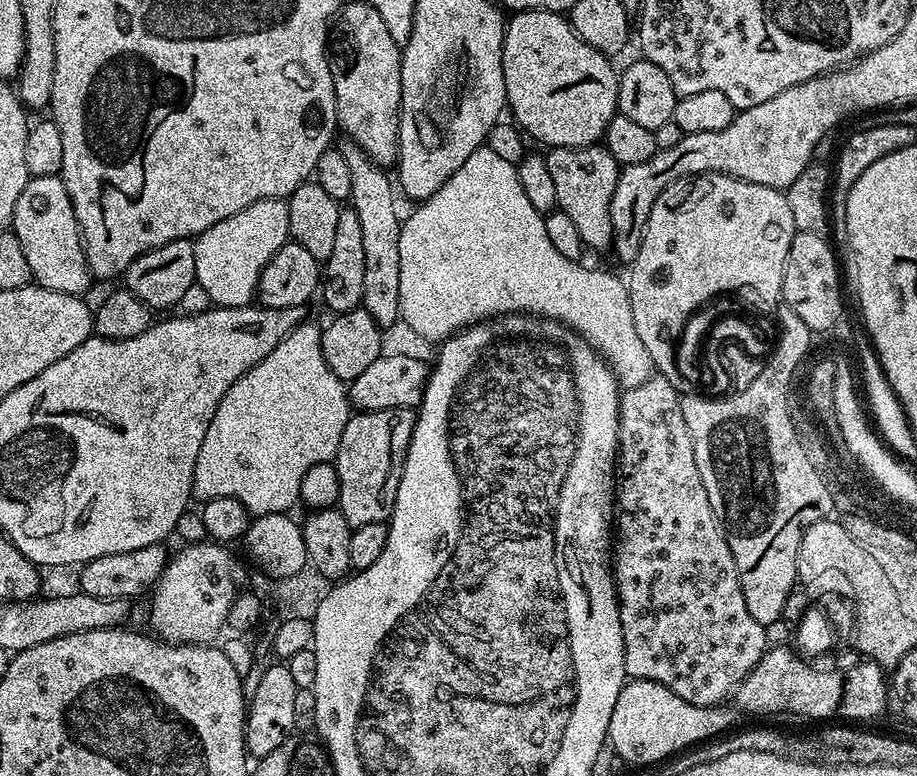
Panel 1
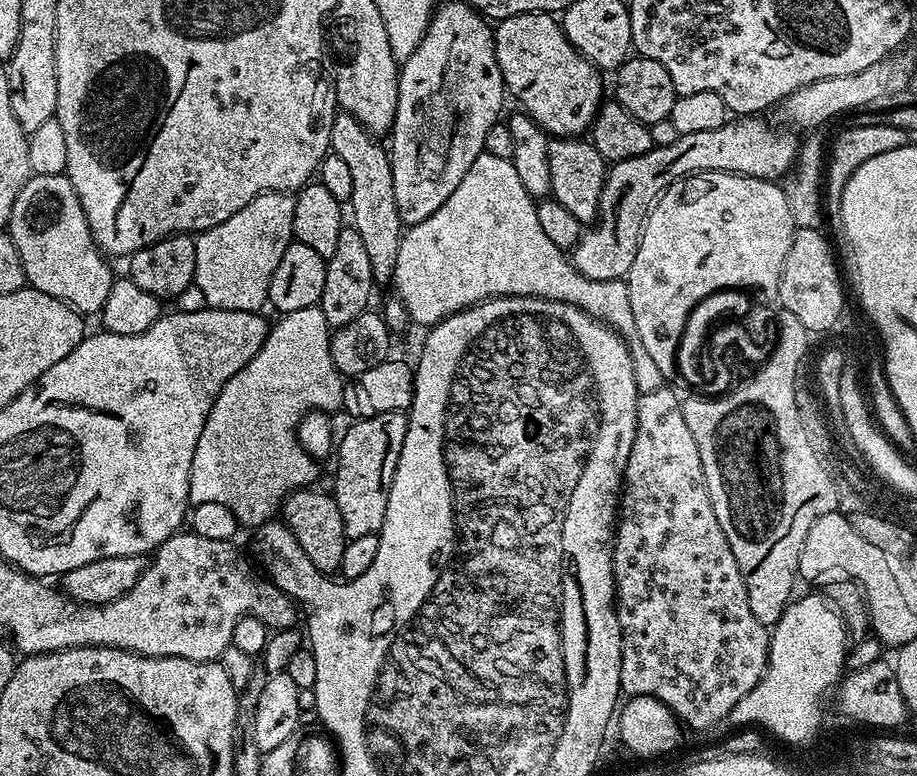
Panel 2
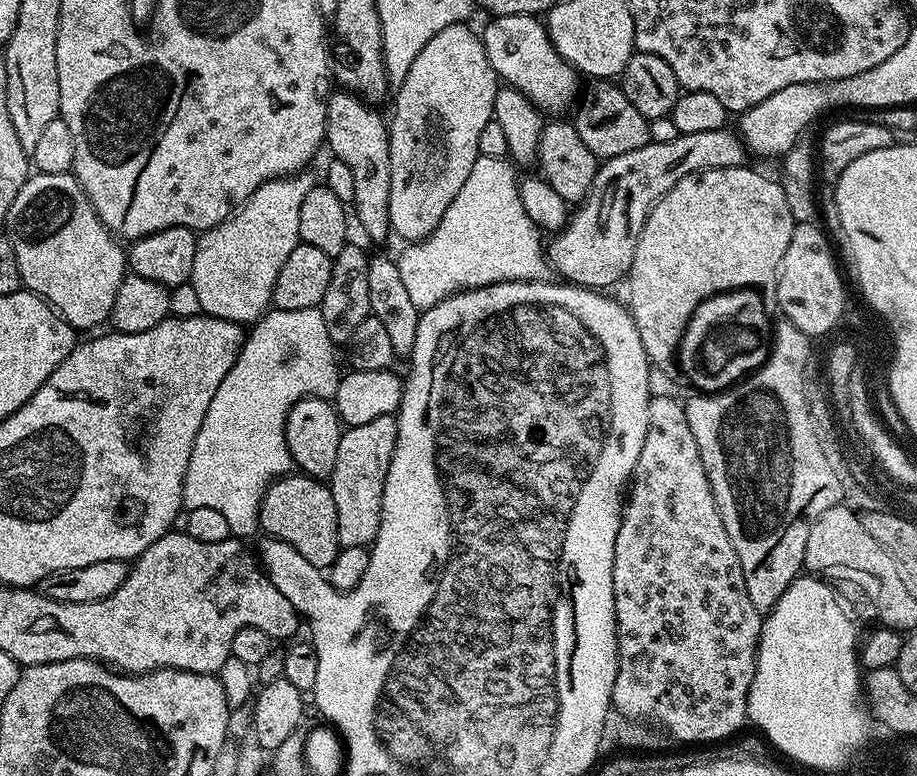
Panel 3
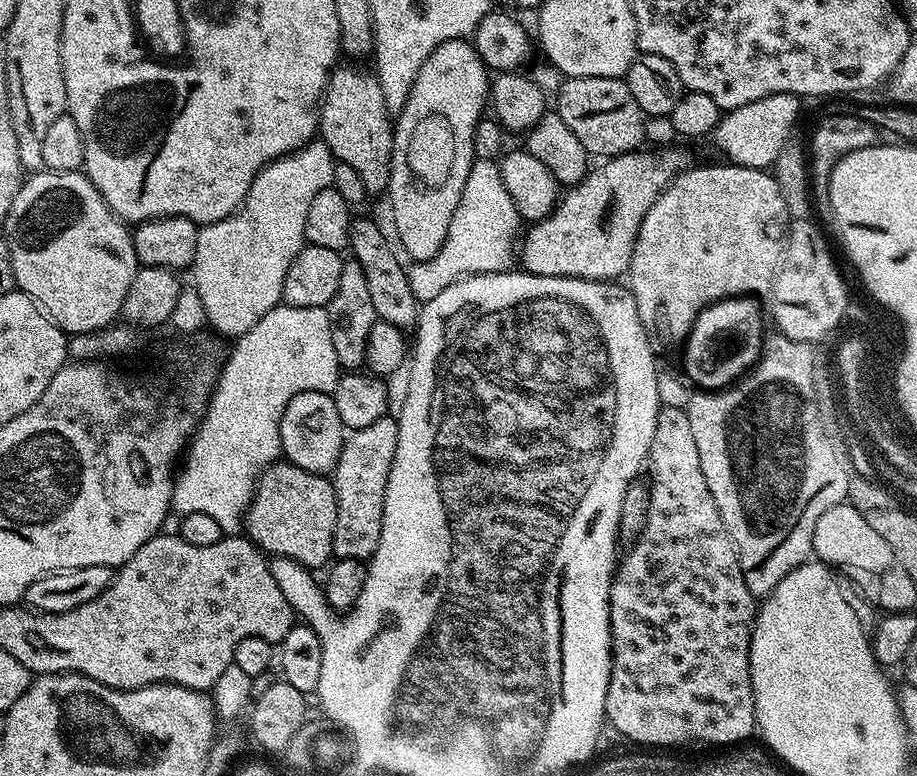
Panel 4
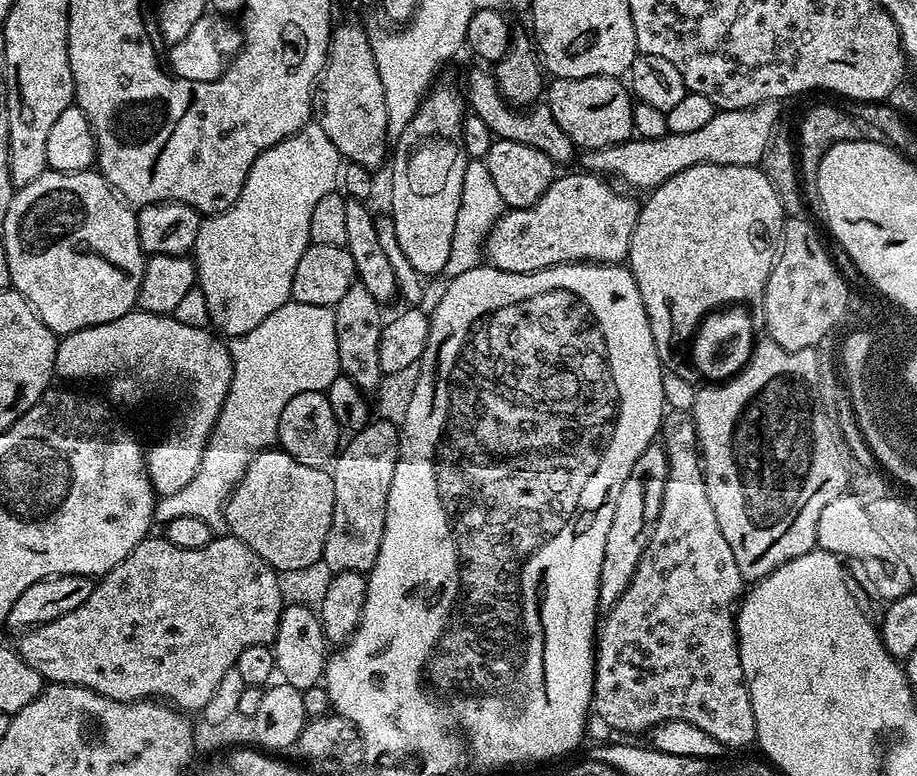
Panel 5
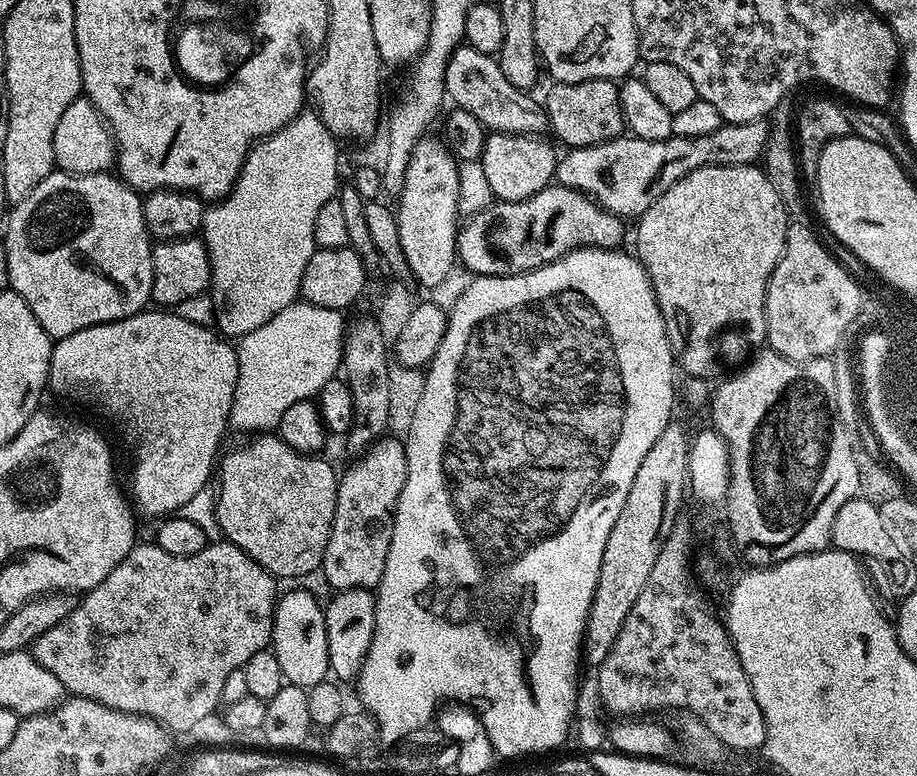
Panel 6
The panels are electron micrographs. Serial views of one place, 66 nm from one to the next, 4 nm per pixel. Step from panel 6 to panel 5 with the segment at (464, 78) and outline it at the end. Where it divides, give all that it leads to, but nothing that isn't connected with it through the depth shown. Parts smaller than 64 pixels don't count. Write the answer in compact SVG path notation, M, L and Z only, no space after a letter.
M472 68L468 72L468 92L466 91L466 104L471 115L482 118L486 126L490 126L493 137L502 140L522 142L526 146L534 146L534 150L542 150L546 158L550 158L553 164L563 166L572 160L572 155L578 152L573 140L554 122L554 114L550 114L547 103L540 102L527 110L521 110L508 101L503 100L496 85L495 75L484 68Z

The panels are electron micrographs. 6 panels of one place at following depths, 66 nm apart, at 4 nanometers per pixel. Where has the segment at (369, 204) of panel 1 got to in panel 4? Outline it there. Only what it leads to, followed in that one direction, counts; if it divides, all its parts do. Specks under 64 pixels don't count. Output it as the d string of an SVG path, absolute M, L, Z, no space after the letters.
M340 68L328 77L320 101L319 139L332 151L339 163L350 166L362 178L369 197L387 193L390 170L394 166L392 151L393 117L382 98L382 86L371 71Z

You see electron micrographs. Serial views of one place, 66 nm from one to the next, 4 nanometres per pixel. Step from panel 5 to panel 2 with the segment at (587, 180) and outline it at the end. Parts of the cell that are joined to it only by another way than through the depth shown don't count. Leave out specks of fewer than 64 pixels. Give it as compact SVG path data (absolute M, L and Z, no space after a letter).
M760 114L732 118L718 130L686 134L680 136L678 142L670 142L670 146L654 146L646 154L638 154L638 158L615 161L604 178L598 215L591 227L581 235L576 247L571 249L572 265L591 280L624 280L630 266L638 263L636 255L640 245L640 232L644 229L648 211L675 180L683 180L685 176L691 176L694 172L733 172L739 176L753 176L759 180L773 182L787 176L792 165L796 163L796 151L800 149L801 141L798 136L796 140L795 131L783 132L780 128L771 128L764 119Z

